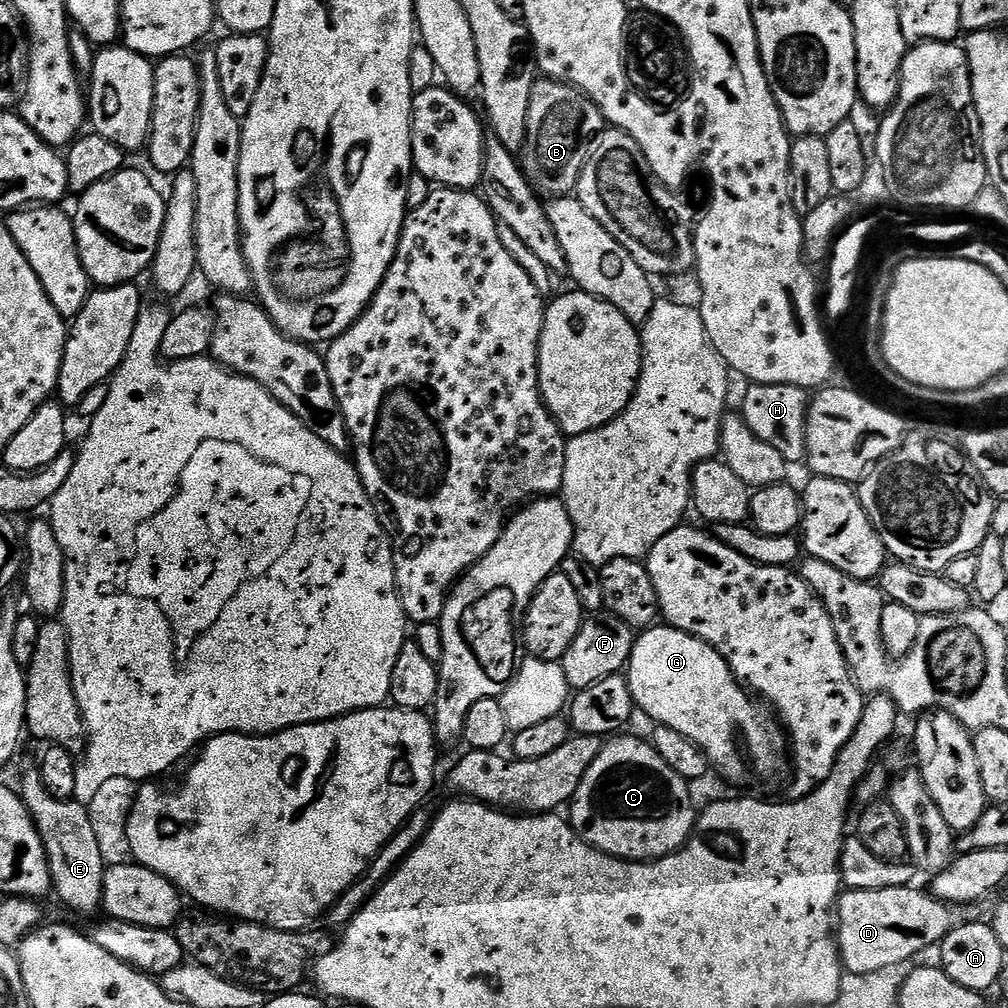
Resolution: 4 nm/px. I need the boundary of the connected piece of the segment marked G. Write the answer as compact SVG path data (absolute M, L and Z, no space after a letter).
M653 626L645 628L635 637L632 653L628 659L628 667L626 669L626 679L630 686L630 694L632 695L633 705L637 709L640 708L649 716L650 719L656 720L657 725L669 728L670 730L678 730L678 734L682 734L686 738L690 738L690 742L694 742L706 754L709 765L713 769L716 768L729 780L732 784L776 784L784 776L784 771L789 771L790 760L786 755L786 732L782 727L781 721L774 715L771 707L765 706L759 699L753 698L748 689L737 680L735 674L730 670L730 666L725 662L724 656L718 654L718 650L714 650L714 646L710 646L706 642L702 642L697 636L686 634L677 628L667 626Z

